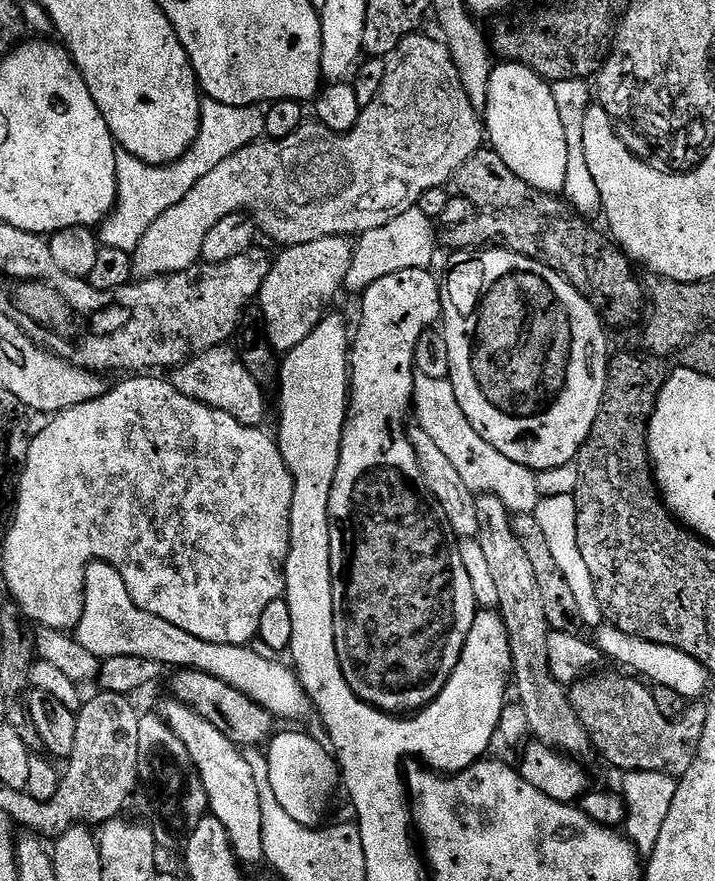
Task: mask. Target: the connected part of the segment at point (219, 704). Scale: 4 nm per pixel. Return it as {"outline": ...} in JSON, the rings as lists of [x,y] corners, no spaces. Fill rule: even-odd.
{"outline":[[[185,668],[173,676],[176,676],[172,680],[172,694],[170,694],[173,701],[191,709],[201,721],[216,727],[226,739],[241,749],[247,750],[255,744],[267,745],[274,732],[274,727],[272,728],[274,717],[242,690],[230,686],[225,680],[219,680],[216,676],[198,672],[195,668]]]}

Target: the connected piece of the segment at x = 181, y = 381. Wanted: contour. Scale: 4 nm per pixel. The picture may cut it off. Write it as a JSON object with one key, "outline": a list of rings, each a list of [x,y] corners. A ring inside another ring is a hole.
{"outline":[[[221,346],[195,356],[171,373],[170,383],[176,391],[194,402],[225,412],[246,428],[260,428],[264,420],[264,396],[247,363],[231,352],[231,347]]]}

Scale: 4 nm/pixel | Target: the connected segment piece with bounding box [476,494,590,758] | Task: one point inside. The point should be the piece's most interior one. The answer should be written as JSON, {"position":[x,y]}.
{"position":[547,705]}

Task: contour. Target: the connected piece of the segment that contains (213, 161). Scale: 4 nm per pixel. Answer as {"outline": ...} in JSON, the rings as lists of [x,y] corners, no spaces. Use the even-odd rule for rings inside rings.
{"outline":[[[208,100],[200,110],[200,129],[196,140],[188,147],[187,152],[182,154],[182,158],[178,158],[173,164],[144,164],[137,156],[131,156],[123,150],[117,151],[116,206],[112,215],[99,225],[99,243],[106,248],[122,250],[129,254],[135,253],[138,242],[142,242],[142,234],[146,234],[146,230],[150,230],[150,226],[154,226],[154,222],[162,218],[162,214],[166,214],[166,210],[170,210],[172,206],[178,206],[178,202],[182,202],[182,198],[186,198],[186,194],[190,194],[190,190],[194,190],[196,183],[206,178],[206,174],[210,174],[214,166],[226,162],[226,158],[238,154],[238,150],[246,146],[257,143],[263,136],[264,113],[259,107],[239,108],[219,104],[216,100]]]}

